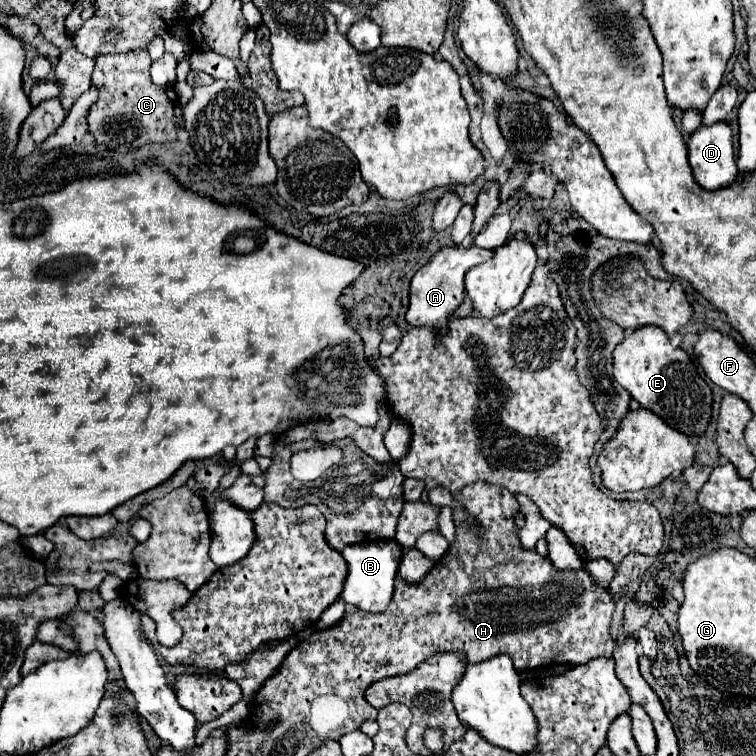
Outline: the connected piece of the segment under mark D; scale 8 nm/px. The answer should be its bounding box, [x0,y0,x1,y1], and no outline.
[687,122,739,192]

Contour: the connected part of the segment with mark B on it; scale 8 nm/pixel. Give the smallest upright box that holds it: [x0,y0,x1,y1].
[341,540,403,614]

